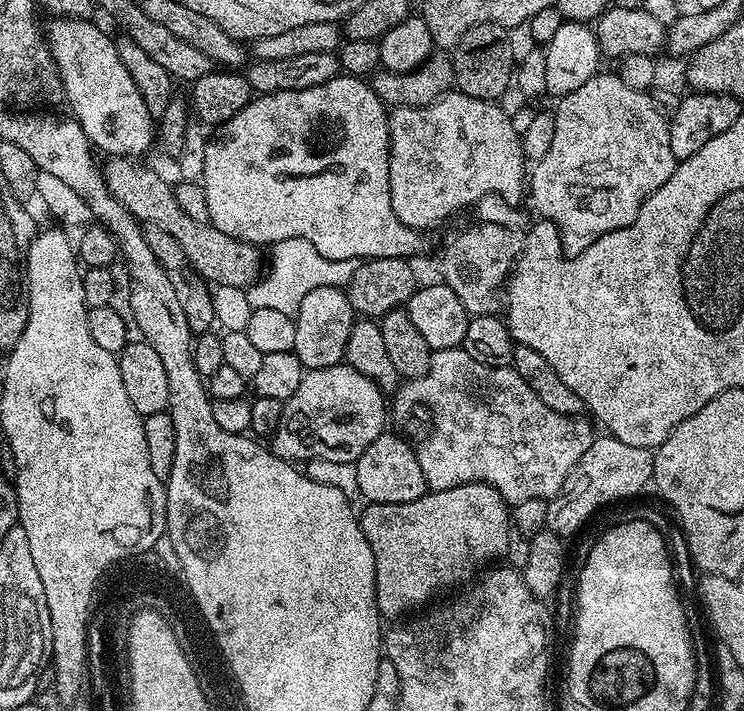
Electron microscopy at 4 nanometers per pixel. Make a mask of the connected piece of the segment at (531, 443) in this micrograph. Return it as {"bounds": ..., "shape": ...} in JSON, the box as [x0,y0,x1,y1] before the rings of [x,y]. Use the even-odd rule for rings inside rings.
{"bounds":[394,346,594,506],"shape":[[[462,346],[433,351],[426,374],[401,383],[394,399],[400,416],[406,415],[415,404],[428,408],[432,415],[432,433],[418,444],[416,457],[418,466],[422,466],[422,478],[426,478],[429,489],[434,492],[454,490],[454,486],[463,484],[489,484],[510,506],[530,502],[530,498],[549,501],[560,493],[570,470],[590,450],[594,439],[591,419],[550,410],[512,367],[482,366]]]}

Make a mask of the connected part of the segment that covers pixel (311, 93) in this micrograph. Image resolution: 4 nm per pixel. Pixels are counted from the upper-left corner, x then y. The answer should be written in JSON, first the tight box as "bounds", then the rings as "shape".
{"bounds":[202,74,424,262],"shape":[[[337,74],[320,86],[312,86],[306,90],[286,90],[282,93],[266,93],[257,95],[246,107],[238,110],[234,118],[219,125],[209,135],[206,146],[206,162],[202,183],[206,194],[208,219],[222,234],[230,234],[239,240],[245,240],[257,246],[271,246],[286,238],[306,238],[322,254],[331,260],[355,260],[363,262],[378,258],[413,258],[424,248],[424,240],[419,231],[407,228],[398,214],[394,214],[394,206],[390,202],[390,166],[388,165],[388,114],[389,109],[378,98],[367,79],[358,76]]]}

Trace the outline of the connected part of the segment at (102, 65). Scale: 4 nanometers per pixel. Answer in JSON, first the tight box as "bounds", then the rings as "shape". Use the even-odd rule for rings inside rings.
{"bounds":[46,18,154,158],"shape":[[[52,18],[46,24],[46,39],[48,42],[48,49],[52,51],[52,57],[56,63],[58,74],[62,78],[62,86],[64,87],[64,100],[69,104],[71,115],[82,126],[82,130],[86,134],[88,143],[92,145],[93,149],[104,152],[109,152],[107,155],[112,158],[140,158],[144,151],[147,150],[151,144],[154,144],[154,118],[150,114],[150,110],[146,110],[146,102],[142,102],[142,94],[138,94],[138,86],[134,86],[134,78],[130,78],[130,74],[126,71],[126,66],[122,66],[122,58],[118,58],[118,50],[116,49],[116,40],[113,37],[108,37],[102,29],[96,25],[92,20],[65,20],[63,18]]]}

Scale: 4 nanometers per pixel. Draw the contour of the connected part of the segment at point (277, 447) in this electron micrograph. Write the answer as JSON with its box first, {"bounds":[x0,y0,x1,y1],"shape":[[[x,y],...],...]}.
{"bounds":[270,362,388,464],"shape":[[[341,362],[326,366],[325,369],[305,371],[302,382],[298,382],[298,390],[294,390],[292,397],[284,401],[280,421],[270,437],[270,451],[273,457],[289,462],[325,460],[355,464],[362,450],[366,450],[366,446],[370,446],[374,438],[385,435],[384,419],[388,412],[384,409],[384,400],[386,396],[380,391],[380,387],[366,378],[366,374],[358,374],[358,370],[354,370],[349,364]]]}

